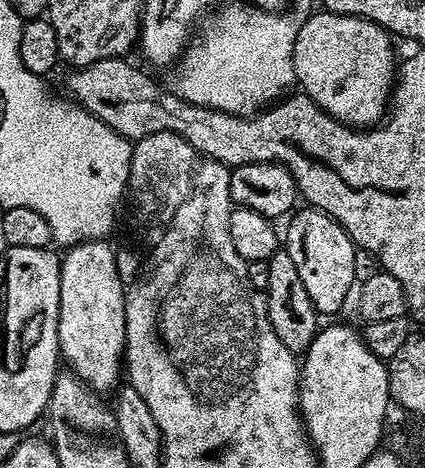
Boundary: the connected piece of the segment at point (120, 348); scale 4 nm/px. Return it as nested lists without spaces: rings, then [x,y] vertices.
[[[106,239],[78,241],[60,257],[58,352],[70,364],[69,370],[99,395],[109,394],[119,384],[126,352],[126,289],[117,275],[116,249],[110,243]]]

